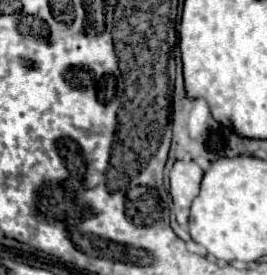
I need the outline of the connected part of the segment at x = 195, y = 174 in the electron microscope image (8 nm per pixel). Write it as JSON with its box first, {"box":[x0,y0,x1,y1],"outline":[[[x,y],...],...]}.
{"box":[170,160,202,226],"outline":[[[178,160],[170,170],[170,194],[174,200],[174,214],[180,226],[188,224],[190,204],[200,190],[202,174],[202,168],[192,160]]]}

